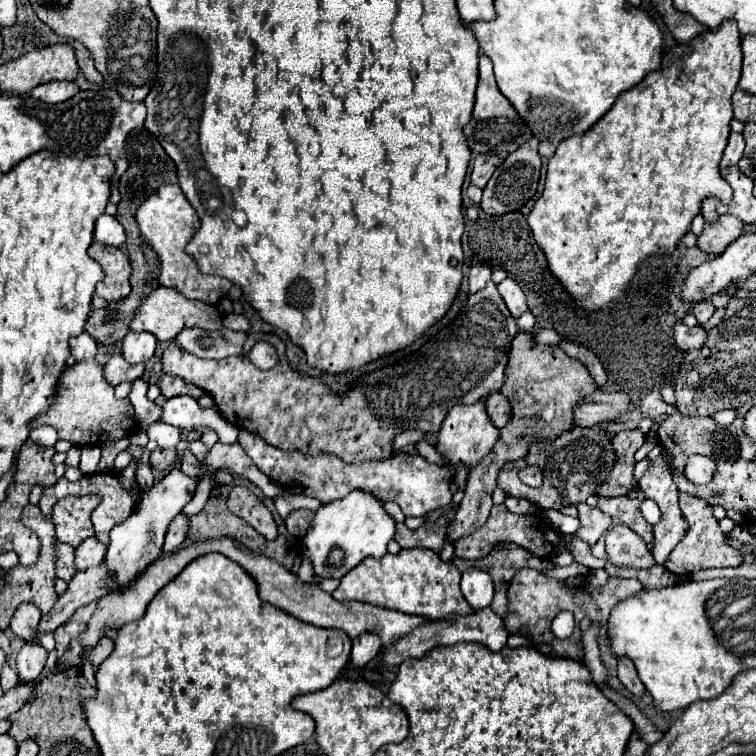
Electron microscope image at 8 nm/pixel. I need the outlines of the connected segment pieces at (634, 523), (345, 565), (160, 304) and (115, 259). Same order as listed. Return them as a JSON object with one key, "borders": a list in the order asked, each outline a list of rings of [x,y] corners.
{"borders":[[[[636,488],[624,496],[600,498],[598,508],[612,516],[612,526],[628,524],[638,536],[642,536],[644,541],[649,543],[654,540],[654,531],[653,527],[640,514],[640,502],[642,500],[644,500],[644,494]]],[[[354,490],[346,498],[322,504],[302,540],[304,554],[314,566],[314,582],[320,582],[318,578],[342,578],[366,556],[382,558],[388,542],[394,538],[394,530],[396,522],[384,512],[382,502],[372,494]]],[[[156,288],[152,294],[144,298],[144,302],[138,306],[136,316],[130,322],[132,332],[150,332],[154,334],[160,342],[170,342],[176,338],[176,334],[184,328],[204,328],[204,330],[218,330],[222,326],[222,316],[216,306],[202,304],[200,300],[188,300],[174,288]]],[[[92,242],[88,248],[90,258],[94,258],[102,270],[104,280],[96,284],[96,294],[108,302],[118,302],[130,294],[130,260],[116,248],[100,242]]]]}

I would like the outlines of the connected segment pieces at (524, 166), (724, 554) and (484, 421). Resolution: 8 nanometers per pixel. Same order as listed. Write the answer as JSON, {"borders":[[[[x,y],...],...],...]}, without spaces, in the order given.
{"borders":[[[[530,138],[526,144],[522,144],[512,156],[508,156],[502,166],[492,174],[488,186],[484,188],[480,208],[488,216],[502,216],[506,212],[514,212],[522,208],[534,194],[540,178],[540,156],[538,156],[538,140]]],[[[680,494],[680,510],[682,510],[684,520],[688,522],[688,532],[686,532],[686,536],[680,540],[680,544],[676,544],[676,548],[670,552],[668,562],[670,562],[670,566],[672,566],[672,568],[666,568],[666,570],[670,570],[670,572],[672,572],[672,574],[676,574],[676,576],[684,576],[684,574],[690,574],[690,572],[694,572],[694,570],[702,570],[702,568],[740,566],[740,560],[742,560],[740,552],[738,552],[736,548],[730,548],[730,546],[726,544],[724,532],[720,530],[718,520],[712,516],[712,506],[710,506],[710,504],[706,504],[706,500],[696,498],[696,496],[690,496],[690,494]]],[[[478,400],[476,404],[458,404],[454,406],[448,416],[442,422],[442,428],[438,432],[436,450],[444,454],[450,462],[450,468],[456,470],[456,464],[466,464],[468,468],[474,468],[496,444],[498,440],[498,428],[488,420],[488,414],[484,412],[484,400]]]]}

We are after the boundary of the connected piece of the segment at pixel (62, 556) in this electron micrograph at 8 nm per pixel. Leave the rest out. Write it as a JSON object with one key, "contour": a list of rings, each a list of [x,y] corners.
{"contour":[[[58,544],[58,562],[56,562],[56,574],[60,580],[70,582],[72,576],[76,574],[74,566],[74,548],[68,544]]]}

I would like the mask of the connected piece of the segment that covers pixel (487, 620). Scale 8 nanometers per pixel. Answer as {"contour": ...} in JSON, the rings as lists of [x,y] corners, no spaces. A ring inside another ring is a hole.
{"contour":[[[482,608],[482,610],[476,610],[476,612],[468,614],[468,616],[452,616],[452,618],[442,618],[442,620],[428,620],[428,624],[422,624],[420,628],[414,628],[410,632],[410,636],[400,638],[392,648],[386,650],[384,664],[392,666],[392,664],[404,662],[406,658],[422,658],[432,648],[452,646],[456,642],[478,642],[478,644],[484,644],[486,648],[490,648],[492,652],[498,652],[506,644],[506,638],[508,638],[508,632],[504,628],[502,618],[496,616],[490,608]]]}

